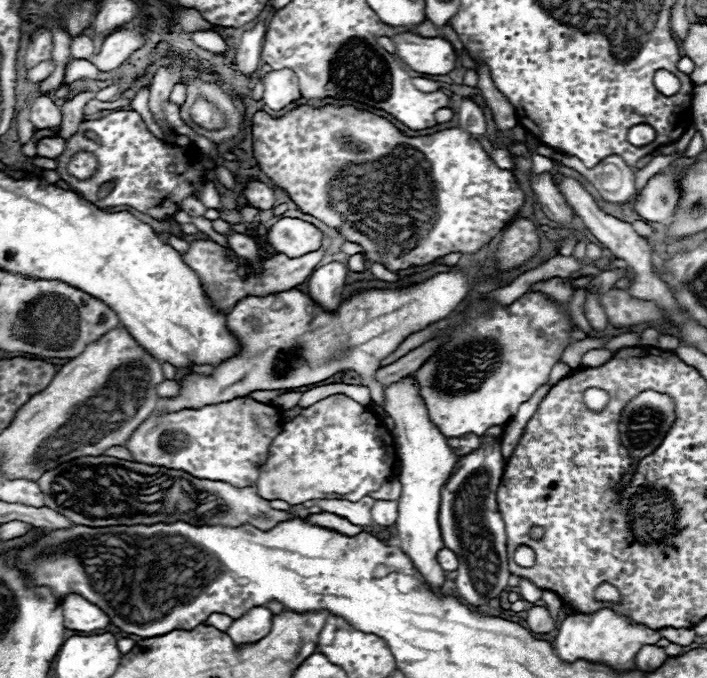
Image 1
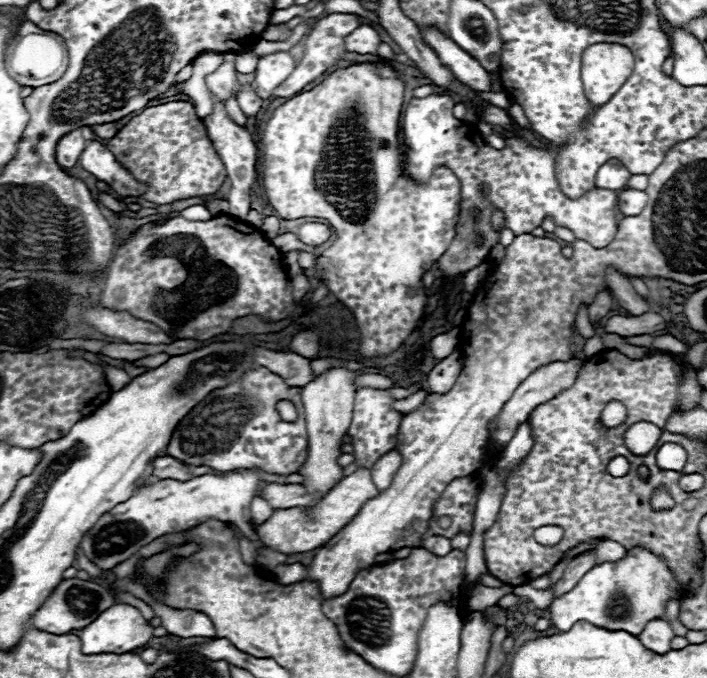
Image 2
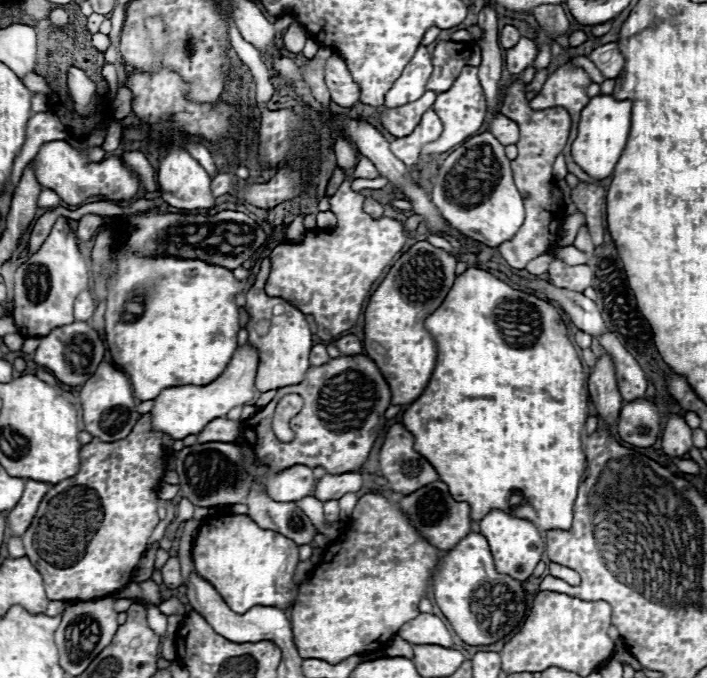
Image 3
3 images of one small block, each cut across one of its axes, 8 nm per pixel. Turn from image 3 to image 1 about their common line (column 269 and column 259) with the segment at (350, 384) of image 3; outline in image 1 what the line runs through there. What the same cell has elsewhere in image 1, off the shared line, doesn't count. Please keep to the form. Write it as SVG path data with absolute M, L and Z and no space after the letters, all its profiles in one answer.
M238 398L222 404L208 404L202 408L182 408L178 412L166 412L166 414L150 414L126 440L124 448L132 454L134 462L148 464L148 466L164 466L172 470L184 470L192 474L194 478L202 480L220 480L228 482L236 488L254 486L258 478L256 466L262 466L268 456L268 446L272 444L272 438L280 432L282 418L280 410L270 404L258 404L254 400Z

